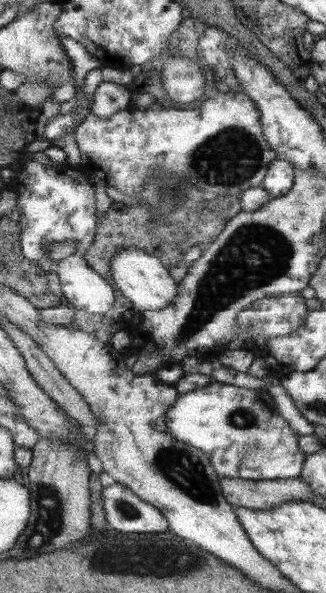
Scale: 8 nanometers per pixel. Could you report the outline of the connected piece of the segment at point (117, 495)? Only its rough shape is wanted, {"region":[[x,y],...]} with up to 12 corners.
{"region":[[125,484],[104,487],[107,522],[120,532],[166,532],[156,505]]}

